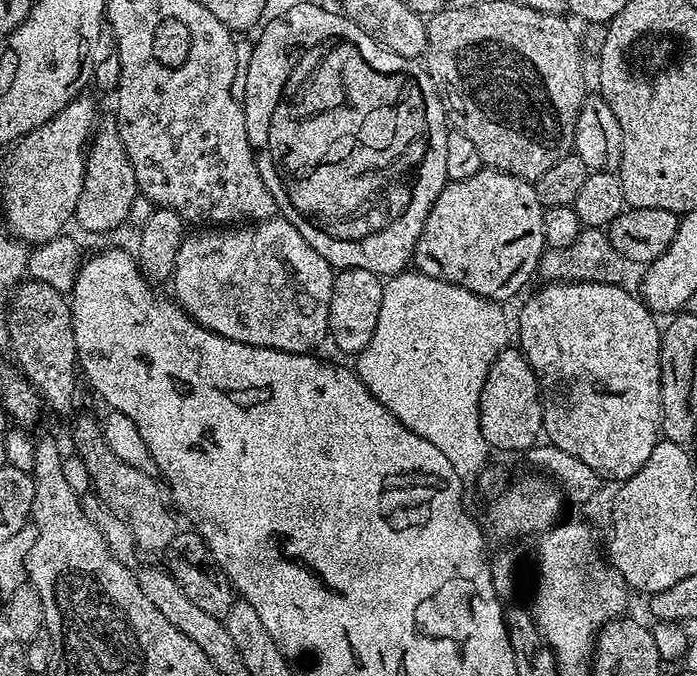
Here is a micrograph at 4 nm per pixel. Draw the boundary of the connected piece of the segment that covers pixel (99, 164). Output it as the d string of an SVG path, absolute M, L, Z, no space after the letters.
M101 119L93 131L92 139L84 158L84 185L77 203L75 223L80 223L88 232L112 232L127 221L138 189L126 146L116 129L115 119Z

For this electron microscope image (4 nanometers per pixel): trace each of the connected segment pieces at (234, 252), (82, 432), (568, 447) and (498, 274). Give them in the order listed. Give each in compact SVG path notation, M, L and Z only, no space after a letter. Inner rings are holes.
M273 218L248 222L243 226L208 226L203 230L189 231L185 235L182 246L178 246L178 258L172 271L170 287L176 291L174 293L176 303L188 313L191 320L197 320L202 327L208 328L222 338L230 338L234 342L242 342L255 348L311 353L328 336L328 311L330 310L333 275L332 265L326 262L326 258L322 258L322 254L318 254L318 250L314 250L314 246L310 246L310 242L306 242L306 238L302 238L302 234L298 234L298 230L294 230L294 226L289 220Z
M92 416L78 417L76 425L72 428L72 444L75 455L86 466L93 493L99 497L107 511L130 528L137 549L144 551L145 548L148 552L160 553L168 549L170 542L176 536L178 525L176 525L177 517L170 507L169 497L161 481L155 476L142 474L142 470L123 463L108 447L103 425L98 418L96 420Z
M545 283L541 292L536 292L520 308L520 344L519 351L523 352L532 367L532 373L540 384L540 394L544 402L544 430L543 435L547 443L558 446L558 450L566 450L566 454L574 454L574 458L586 462L590 470L594 470L605 481L629 480L642 466L646 466L646 458L654 451L654 446L660 443L662 433L660 422L664 415L660 405L660 337L661 325L656 325L657 317L651 308L644 303L639 295L627 292L627 287L619 284L550 284Z
M485 166L478 174L474 174L474 178L453 180L445 184L426 218L416 243L415 271L462 286L487 300L505 302L515 292L522 291L531 276L537 275L540 260L546 251L542 234L544 210L538 202L535 187L529 181L496 168Z

